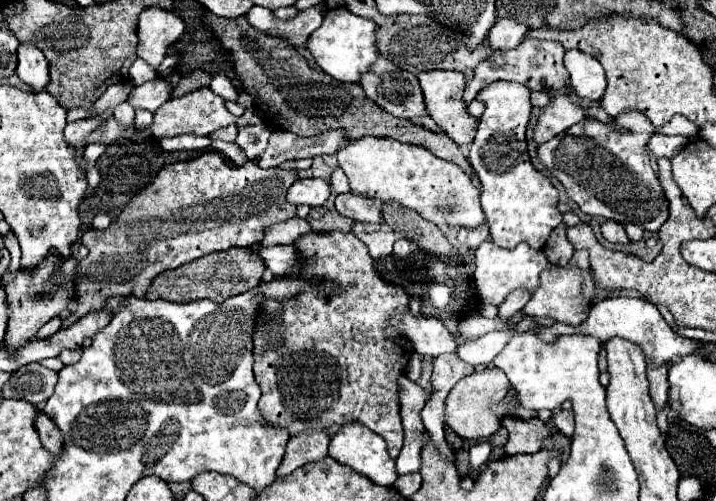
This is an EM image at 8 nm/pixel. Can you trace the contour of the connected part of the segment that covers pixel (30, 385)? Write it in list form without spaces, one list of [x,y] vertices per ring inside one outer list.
[[[33,362],[27,364],[11,374],[11,378],[3,384],[3,398],[11,400],[27,400],[29,404],[41,406],[47,402],[57,384],[57,372],[43,368],[41,364]]]

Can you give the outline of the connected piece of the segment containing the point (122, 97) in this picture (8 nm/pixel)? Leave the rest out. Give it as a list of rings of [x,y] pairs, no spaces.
[[[119,82],[119,84],[109,86],[107,92],[95,102],[95,114],[101,116],[103,110],[107,110],[111,106],[117,106],[119,102],[125,102],[131,90],[133,90],[133,84],[131,82]]]

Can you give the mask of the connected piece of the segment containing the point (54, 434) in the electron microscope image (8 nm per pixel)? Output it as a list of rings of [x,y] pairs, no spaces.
[[[39,412],[35,416],[35,428],[39,432],[39,438],[43,442],[43,446],[49,450],[49,452],[55,452],[59,454],[61,448],[63,448],[63,434],[59,432],[59,428],[55,426],[55,422],[45,414],[45,412]]]

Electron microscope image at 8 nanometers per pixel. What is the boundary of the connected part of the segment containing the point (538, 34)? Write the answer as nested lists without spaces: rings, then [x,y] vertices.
[[[535,28],[535,30],[527,30],[527,34],[523,36],[523,40],[529,40],[529,38],[535,38],[535,40],[559,40],[559,30],[555,28]]]

